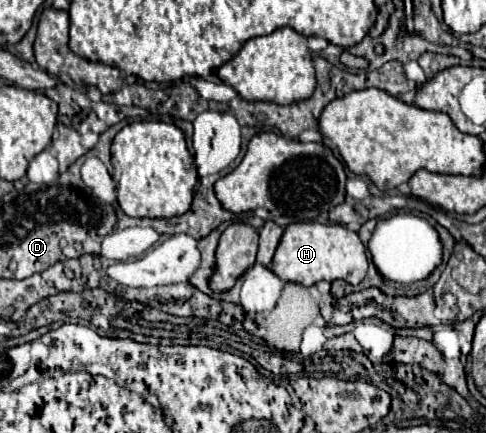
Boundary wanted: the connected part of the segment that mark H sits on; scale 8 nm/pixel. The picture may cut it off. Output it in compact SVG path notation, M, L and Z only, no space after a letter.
M291 223L289 227L285 227L283 239L271 261L271 271L275 271L279 279L305 287L315 285L319 281L335 279L343 279L351 285L357 285L363 281L367 267L369 263L365 257L365 245L357 237L357 233L337 223Z

